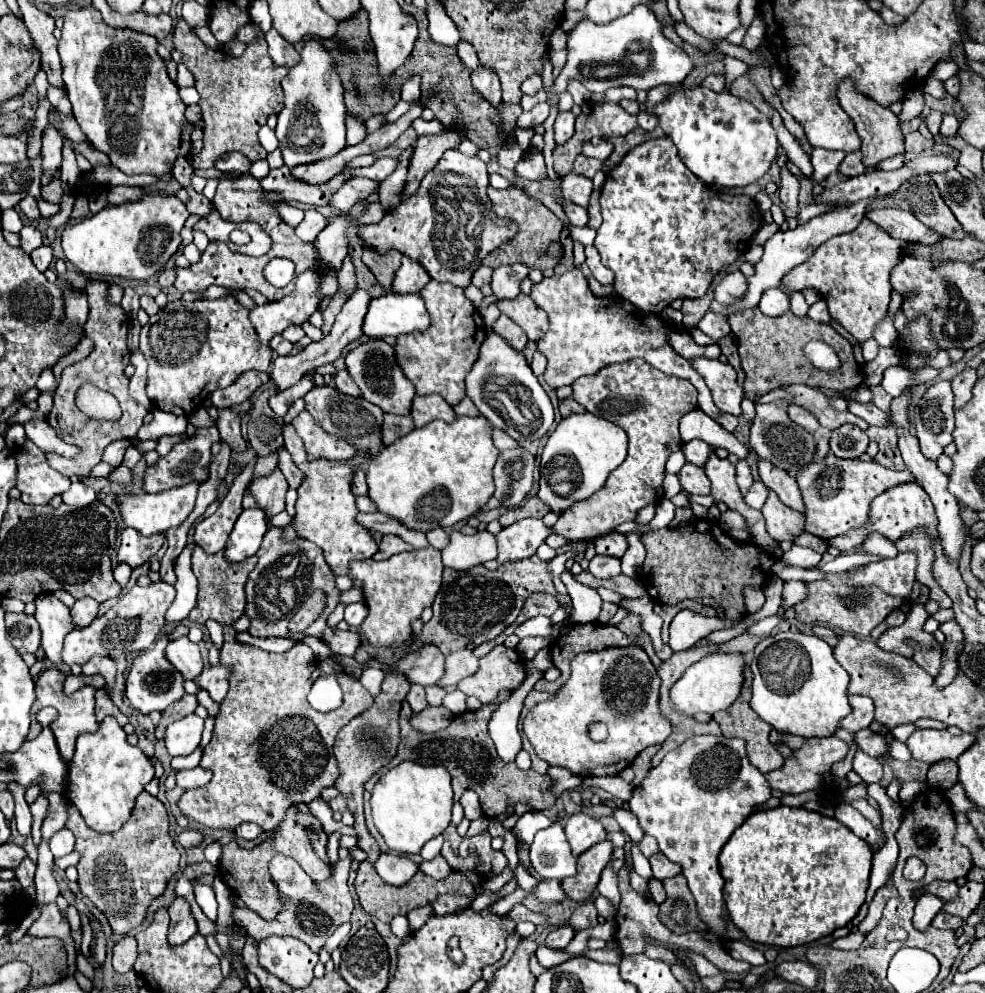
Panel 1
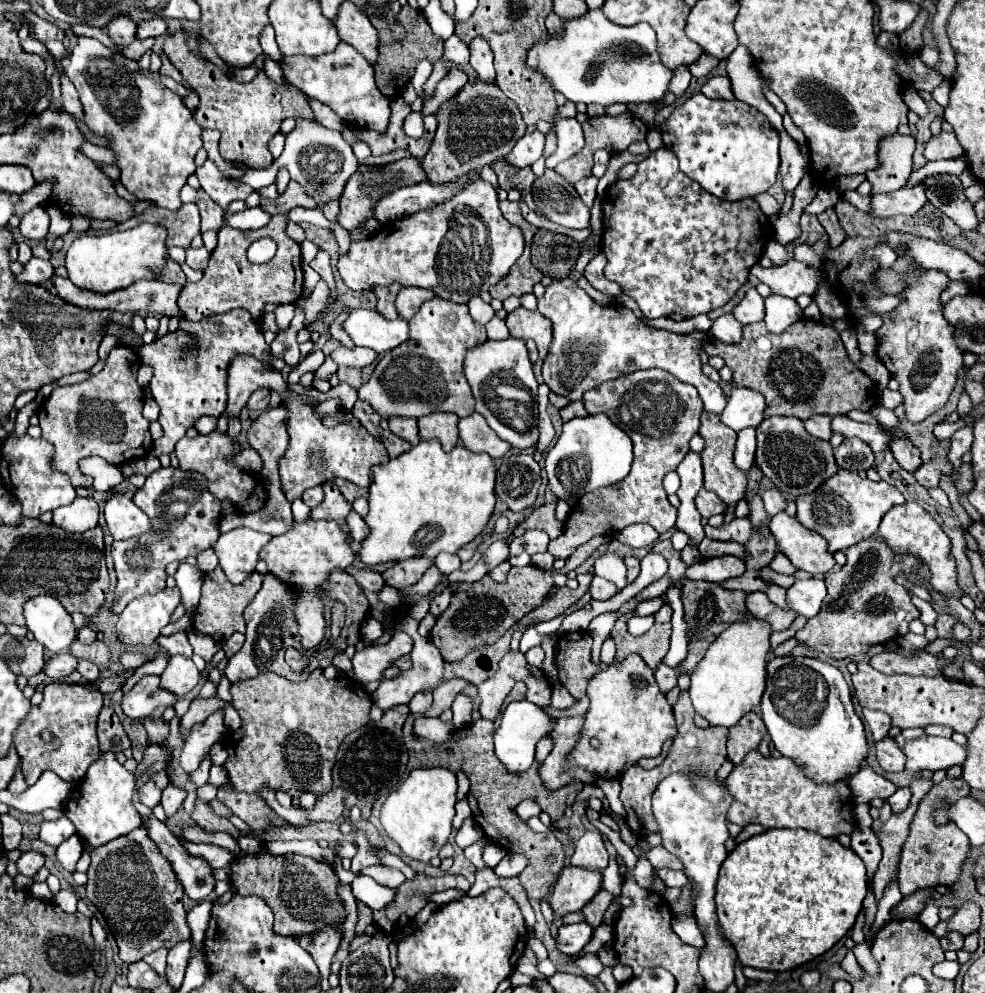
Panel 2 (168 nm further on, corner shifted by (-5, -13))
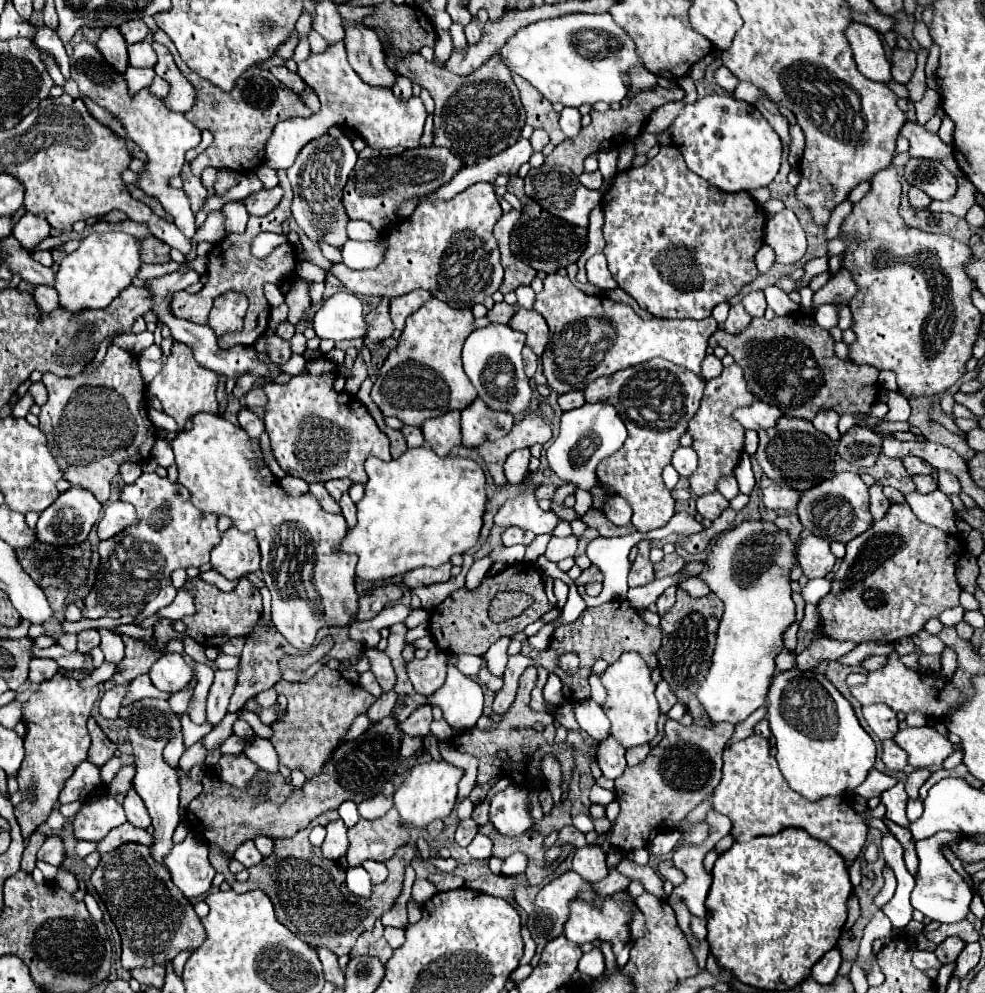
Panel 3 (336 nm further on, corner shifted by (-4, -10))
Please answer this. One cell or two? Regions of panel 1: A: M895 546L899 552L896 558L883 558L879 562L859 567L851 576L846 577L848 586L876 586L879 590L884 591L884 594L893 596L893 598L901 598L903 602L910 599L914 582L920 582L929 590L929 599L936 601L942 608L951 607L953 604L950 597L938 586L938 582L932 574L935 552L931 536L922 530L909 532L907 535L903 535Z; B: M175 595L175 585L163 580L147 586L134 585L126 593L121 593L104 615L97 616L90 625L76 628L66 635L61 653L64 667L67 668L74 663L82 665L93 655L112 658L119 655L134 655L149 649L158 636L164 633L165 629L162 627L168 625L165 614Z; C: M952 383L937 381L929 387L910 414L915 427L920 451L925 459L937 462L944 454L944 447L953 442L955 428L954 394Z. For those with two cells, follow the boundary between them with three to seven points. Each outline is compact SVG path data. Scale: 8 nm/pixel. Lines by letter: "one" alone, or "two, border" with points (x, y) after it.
A: two, border (899, 552), (911, 551), (915, 555), (914, 578), (917, 581)
B: one
C: one

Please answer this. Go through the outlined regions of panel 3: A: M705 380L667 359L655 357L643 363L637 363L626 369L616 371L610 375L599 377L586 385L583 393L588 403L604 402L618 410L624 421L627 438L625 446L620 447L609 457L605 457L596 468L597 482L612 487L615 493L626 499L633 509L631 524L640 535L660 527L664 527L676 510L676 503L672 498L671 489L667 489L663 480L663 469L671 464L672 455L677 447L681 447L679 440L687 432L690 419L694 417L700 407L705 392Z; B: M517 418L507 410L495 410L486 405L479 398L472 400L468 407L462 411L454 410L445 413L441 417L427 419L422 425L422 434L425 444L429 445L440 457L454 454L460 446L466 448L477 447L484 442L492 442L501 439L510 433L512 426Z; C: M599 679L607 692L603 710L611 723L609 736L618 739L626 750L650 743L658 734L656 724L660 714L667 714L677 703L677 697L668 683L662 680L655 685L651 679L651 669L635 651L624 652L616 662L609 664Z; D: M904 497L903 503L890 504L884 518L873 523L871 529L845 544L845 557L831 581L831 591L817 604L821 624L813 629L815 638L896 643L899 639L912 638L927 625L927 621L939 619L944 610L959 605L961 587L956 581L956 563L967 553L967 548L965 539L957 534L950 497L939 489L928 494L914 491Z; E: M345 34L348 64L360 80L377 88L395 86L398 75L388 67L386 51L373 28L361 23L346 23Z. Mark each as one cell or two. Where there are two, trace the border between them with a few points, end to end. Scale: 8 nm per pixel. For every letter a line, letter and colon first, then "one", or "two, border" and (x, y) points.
A: one
B: two, border (461, 411), (460, 428), (461, 444)
C: two, border (656, 685), (654, 687), (654, 695), (660, 713)
D: two, border (905, 500), (920, 520), (937, 526), (946, 532), (956, 534)
E: one

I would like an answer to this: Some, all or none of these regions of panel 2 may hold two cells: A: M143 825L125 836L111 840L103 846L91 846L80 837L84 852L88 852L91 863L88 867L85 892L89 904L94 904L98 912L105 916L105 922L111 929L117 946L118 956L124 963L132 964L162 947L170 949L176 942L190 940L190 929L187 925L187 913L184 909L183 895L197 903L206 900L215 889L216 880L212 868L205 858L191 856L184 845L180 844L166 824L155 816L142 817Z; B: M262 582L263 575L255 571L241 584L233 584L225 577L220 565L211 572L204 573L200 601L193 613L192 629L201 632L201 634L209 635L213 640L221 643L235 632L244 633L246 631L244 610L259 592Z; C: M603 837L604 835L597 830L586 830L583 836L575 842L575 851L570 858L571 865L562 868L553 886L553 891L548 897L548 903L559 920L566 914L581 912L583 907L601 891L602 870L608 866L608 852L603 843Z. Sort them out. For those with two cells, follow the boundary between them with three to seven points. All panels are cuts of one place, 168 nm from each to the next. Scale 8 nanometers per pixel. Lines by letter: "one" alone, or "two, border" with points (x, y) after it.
A: two, border (143, 824), (147, 829), (150, 839), (161, 850), (162, 855), (172, 866), (184, 893)
B: one
C: two, border (571, 865), (577, 865), (586, 869), (599, 869), (601, 871)

